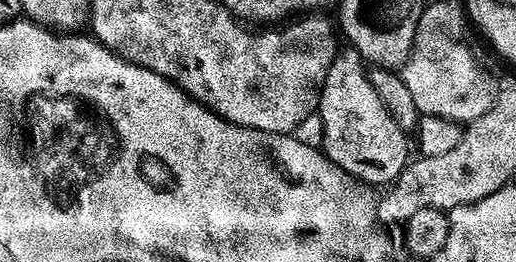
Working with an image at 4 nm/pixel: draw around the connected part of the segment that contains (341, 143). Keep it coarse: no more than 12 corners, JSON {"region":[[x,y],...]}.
{"region":[[357,49],[339,50],[318,110],[323,151],[373,187],[410,160]]}

